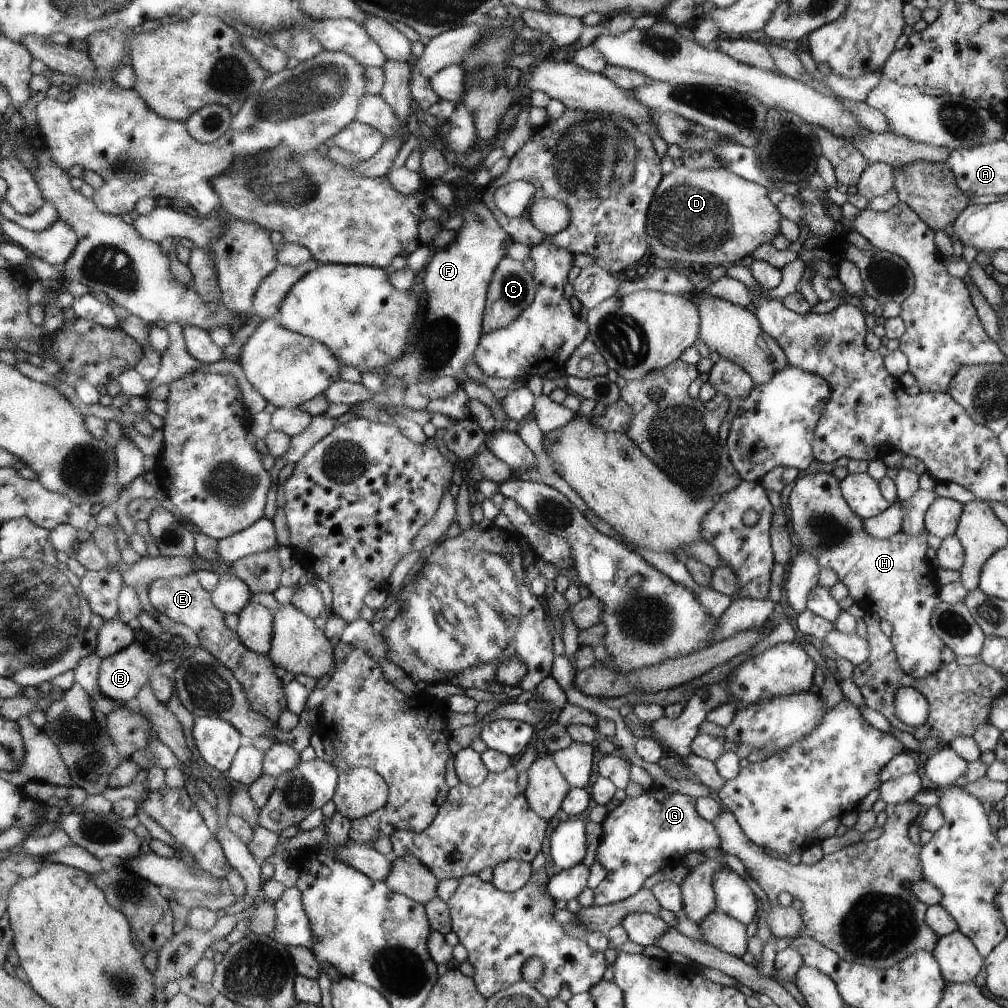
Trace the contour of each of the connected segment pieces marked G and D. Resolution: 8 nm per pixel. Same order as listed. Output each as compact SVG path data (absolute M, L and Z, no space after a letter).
M652 786L638 798L626 797L620 806L609 812L601 823L600 843L594 848L596 861L606 869L606 878L594 890L594 905L614 905L616 902L633 897L643 889L644 882L659 870L669 865L682 863L686 852L703 853L709 849L721 848L721 836L717 827L702 818L697 810L697 800L686 794L669 792Z
M682 165L667 174L657 187L656 197L649 210L646 234L649 248L654 250L654 256L660 256L662 260L684 264L700 262L711 268L732 266L742 258L750 257L756 248L767 242L772 243L774 236L780 232L780 216L778 208L770 202L765 187L741 178L723 167L698 171Z

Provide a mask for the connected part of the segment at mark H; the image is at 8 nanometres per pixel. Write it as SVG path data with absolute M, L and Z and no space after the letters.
M817 472L798 478L793 484L788 501L792 528L799 540L798 550L808 550L816 556L820 568L833 570L838 576L838 581L848 588L848 596L865 613L878 614L881 620L886 620L892 625L894 631L890 641L896 648L897 659L905 674L920 680L936 674L942 666L955 661L954 652L946 647L932 626L933 614L942 600L936 588L932 566L926 558L926 540L929 534L927 531L918 536L908 536L906 532L901 531L888 539L875 538L872 533L866 531L865 520L850 510L850 506L842 497L839 481L832 473Z

